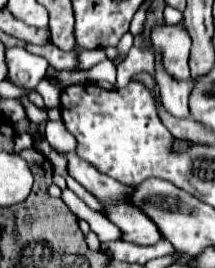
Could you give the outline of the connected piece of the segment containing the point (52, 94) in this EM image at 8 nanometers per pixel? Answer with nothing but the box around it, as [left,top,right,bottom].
[35,78,61,108]

